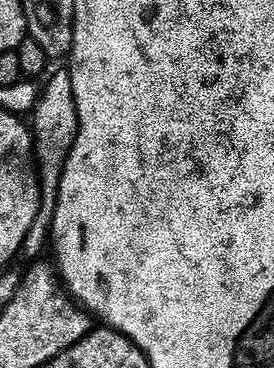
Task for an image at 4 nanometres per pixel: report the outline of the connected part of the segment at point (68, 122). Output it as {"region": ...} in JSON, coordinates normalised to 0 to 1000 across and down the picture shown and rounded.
{"region":[[[230,188],[230,193],[215,193],[204,198],[201,207],[190,209],[186,217],[175,220],[172,228],[153,228],[150,245],[139,250],[139,280],[131,283],[120,299],[120,321],[128,318],[128,345],[120,334],[120,421],[124,429],[135,435],[135,454],[142,443],[142,467],[135,467],[135,484],[142,492],[142,505],[150,511],[150,549],[142,557],[142,584],[128,592],[128,606],[113,614],[113,628],[99,636],[99,649],[88,652],[80,660],[80,679],[88,685],[113,690],[113,693],[142,693],[153,688],[157,679],[175,679],[179,660],[179,630],[186,622],[186,603],[193,601],[193,590],[201,587],[201,549],[208,546],[208,535],[215,533],[215,495],[223,492],[223,481],[230,478],[230,462],[237,459],[237,448],[245,446],[245,429],[252,427],[252,416],[266,405],[266,394],[274,391],[274,375],[281,372],[281,361],[288,359],[288,321],[281,318],[281,274],[266,264],[266,220],[259,217],[259,196],[255,190]]]}

